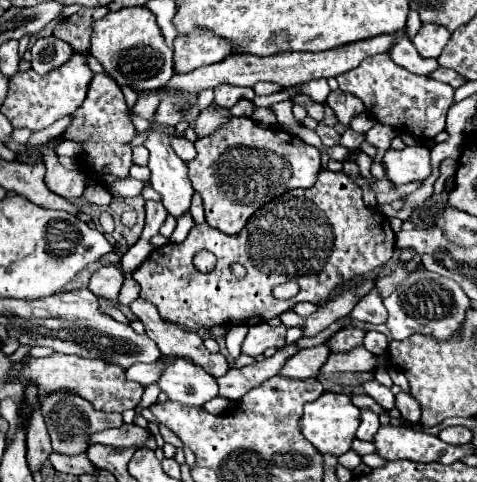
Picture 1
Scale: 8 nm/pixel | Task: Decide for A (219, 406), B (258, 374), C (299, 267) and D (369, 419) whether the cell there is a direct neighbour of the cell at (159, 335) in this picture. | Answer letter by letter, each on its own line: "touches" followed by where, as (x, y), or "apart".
A: apart
B: touches (223, 373)
C: touches (162, 316)
D: apart

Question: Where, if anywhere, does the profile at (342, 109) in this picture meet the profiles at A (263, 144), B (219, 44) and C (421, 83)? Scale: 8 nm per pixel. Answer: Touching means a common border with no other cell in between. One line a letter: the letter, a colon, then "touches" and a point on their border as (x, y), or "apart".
A: apart
B: apart
C: touches (356, 97)

